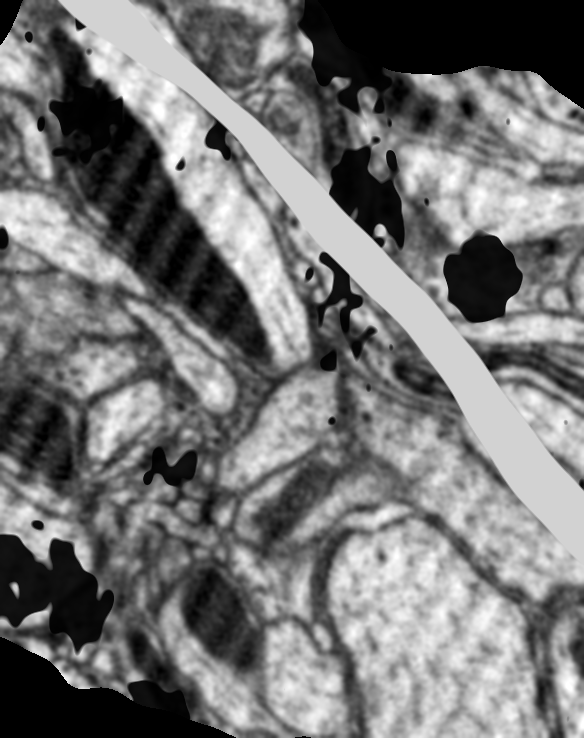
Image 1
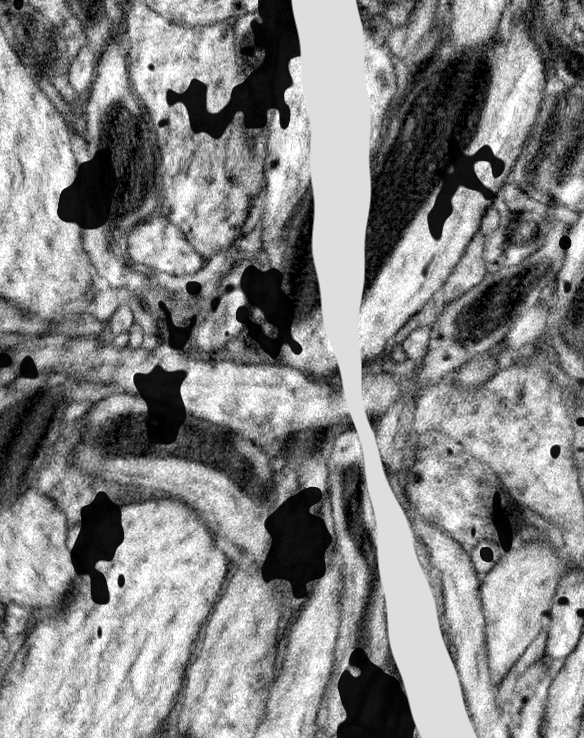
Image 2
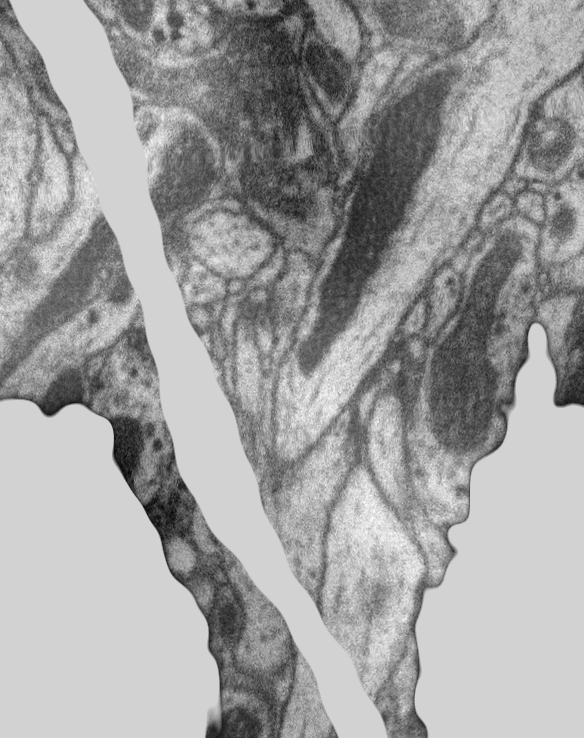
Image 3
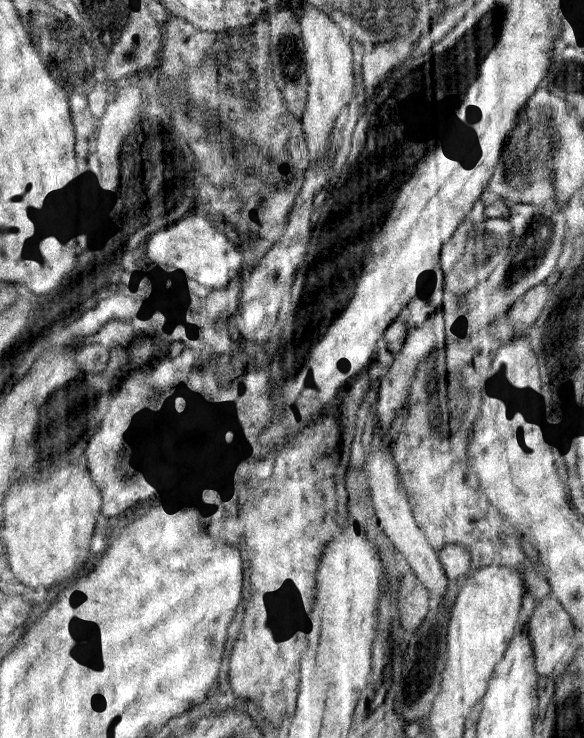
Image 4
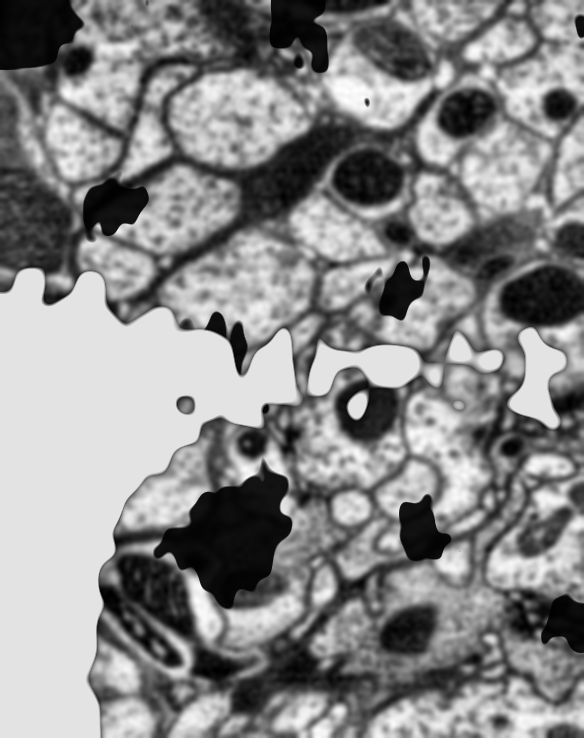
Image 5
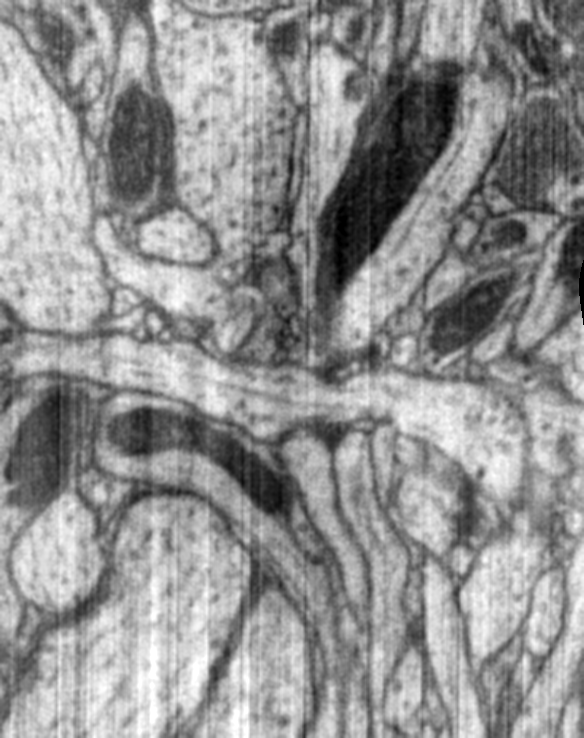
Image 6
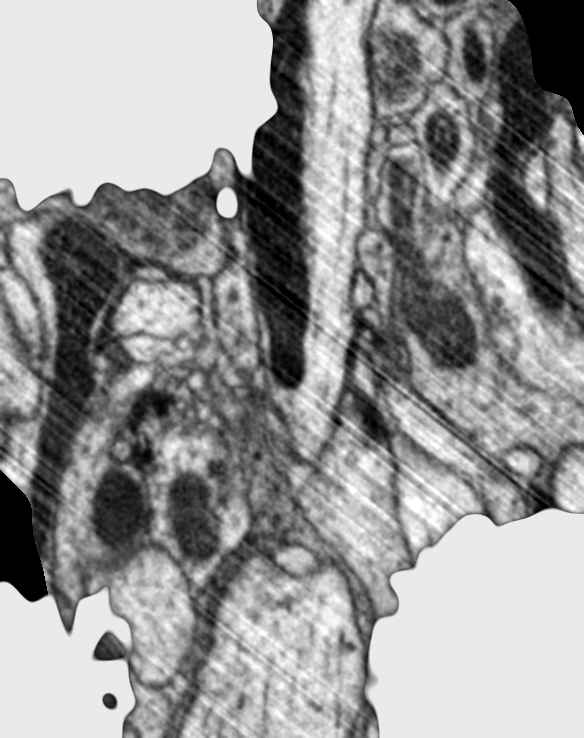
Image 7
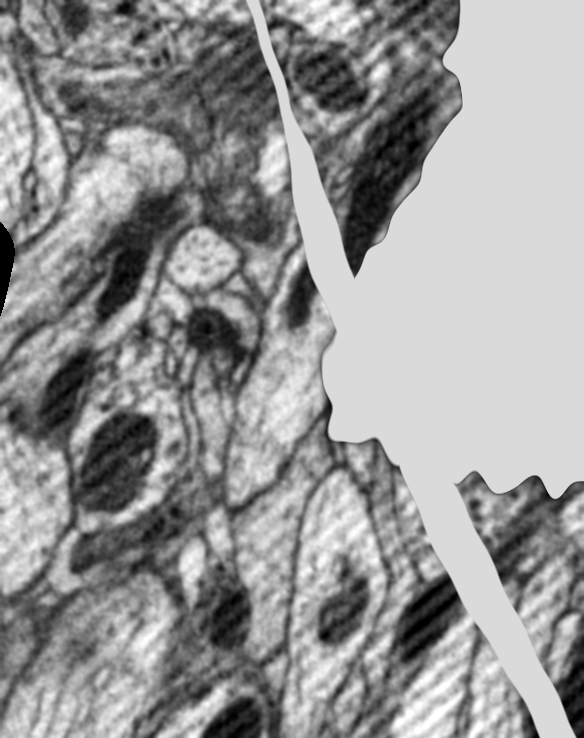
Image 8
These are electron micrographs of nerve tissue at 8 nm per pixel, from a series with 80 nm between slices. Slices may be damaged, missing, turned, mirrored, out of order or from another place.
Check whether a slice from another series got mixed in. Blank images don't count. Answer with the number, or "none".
5

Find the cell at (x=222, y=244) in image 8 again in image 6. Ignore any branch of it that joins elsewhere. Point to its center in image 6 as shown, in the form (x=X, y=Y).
(x=172, y=234)

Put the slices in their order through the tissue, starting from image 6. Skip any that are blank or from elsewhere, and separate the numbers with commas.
6, 2, 1, 4, 7, 3, 8

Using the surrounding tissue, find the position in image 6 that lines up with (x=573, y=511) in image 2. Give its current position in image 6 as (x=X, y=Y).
(x=543, y=516)

